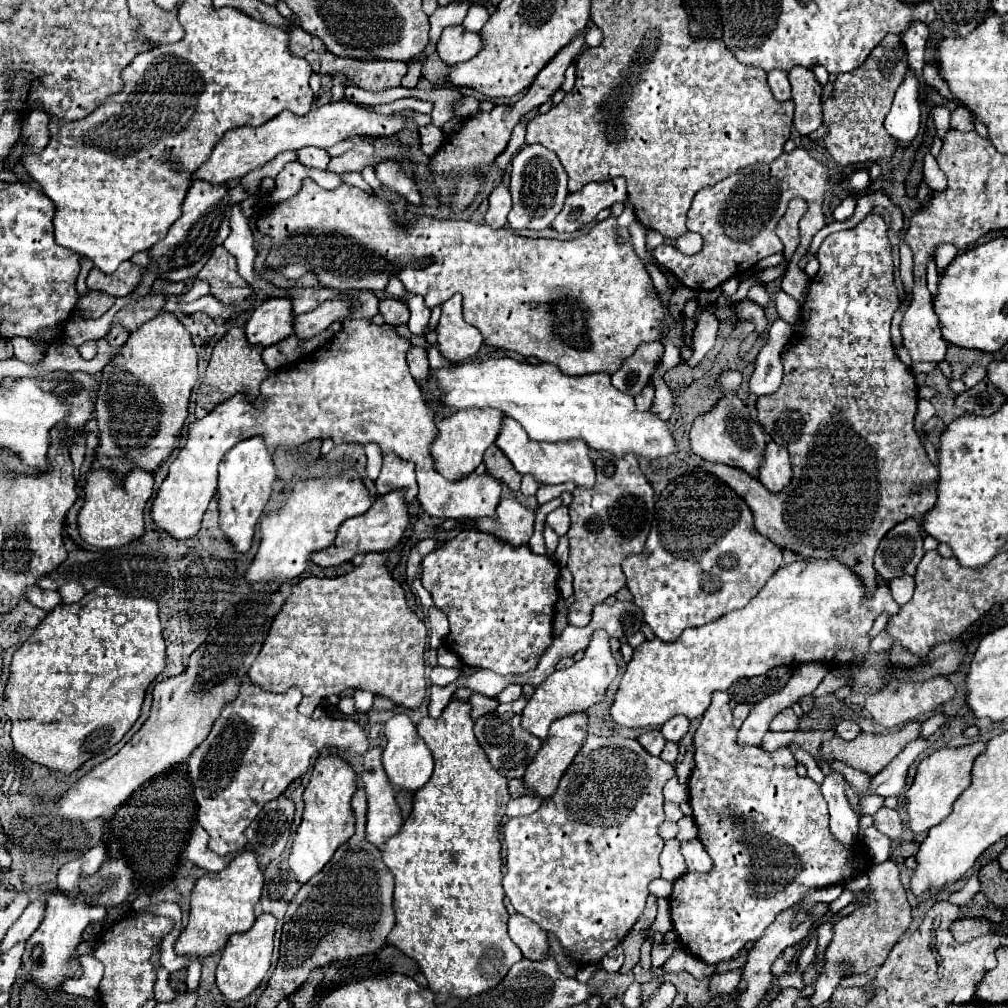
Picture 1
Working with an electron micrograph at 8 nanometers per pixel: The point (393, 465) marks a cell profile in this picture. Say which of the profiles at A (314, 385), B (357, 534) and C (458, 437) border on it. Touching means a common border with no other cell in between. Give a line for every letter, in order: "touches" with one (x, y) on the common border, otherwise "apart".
A: touches (409, 461)
B: touches (396, 489)
C: apart

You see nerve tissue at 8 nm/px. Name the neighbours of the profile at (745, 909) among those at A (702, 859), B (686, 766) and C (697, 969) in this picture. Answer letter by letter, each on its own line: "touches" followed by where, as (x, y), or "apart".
A: touches (708, 856)
B: touches (693, 766)
C: touches (705, 963)

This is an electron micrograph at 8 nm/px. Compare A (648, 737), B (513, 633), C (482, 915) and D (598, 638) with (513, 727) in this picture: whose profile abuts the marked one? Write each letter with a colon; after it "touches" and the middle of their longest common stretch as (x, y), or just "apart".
A: apart
B: apart
C: touches (486, 754)
D: touches (528, 730)

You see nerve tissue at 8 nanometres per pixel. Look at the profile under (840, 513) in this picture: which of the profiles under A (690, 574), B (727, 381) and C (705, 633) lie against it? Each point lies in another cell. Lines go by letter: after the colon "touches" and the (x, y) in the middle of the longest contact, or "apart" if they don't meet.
A: touches (746, 502)
B: touches (730, 466)
C: touches (850, 566)

